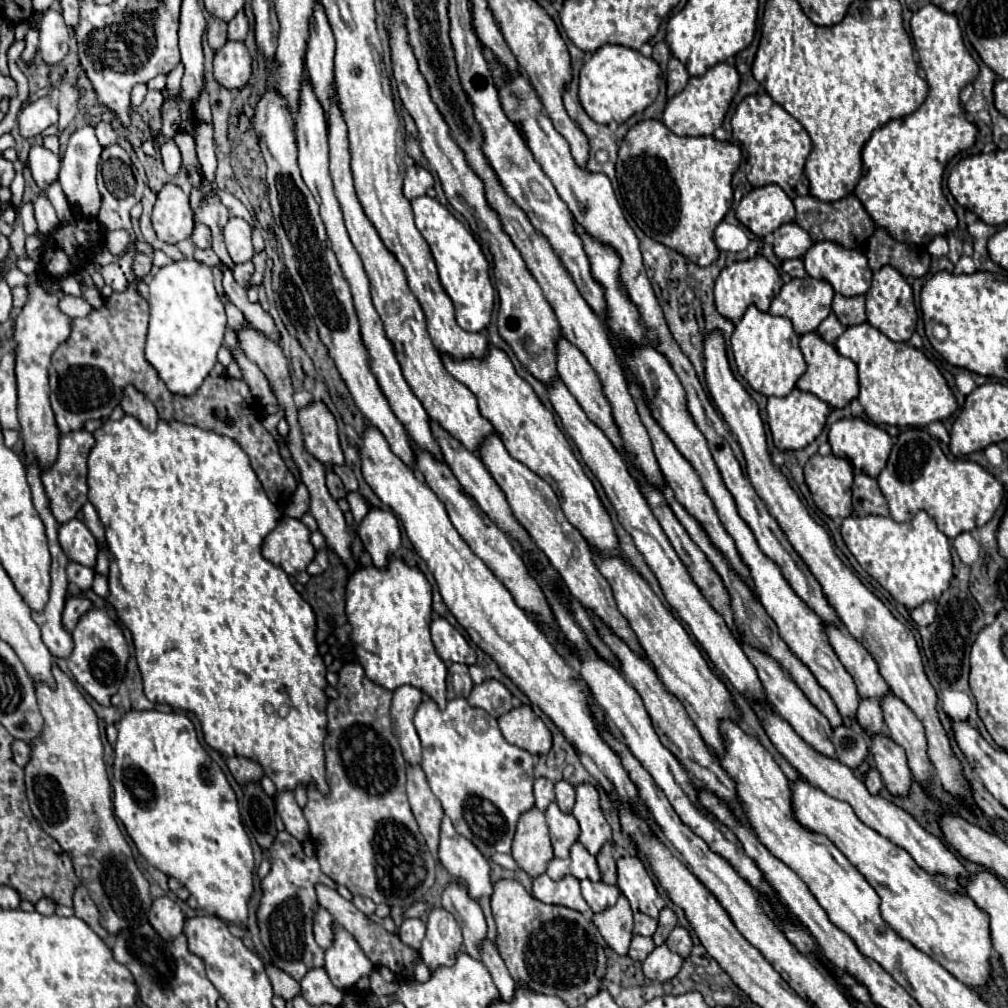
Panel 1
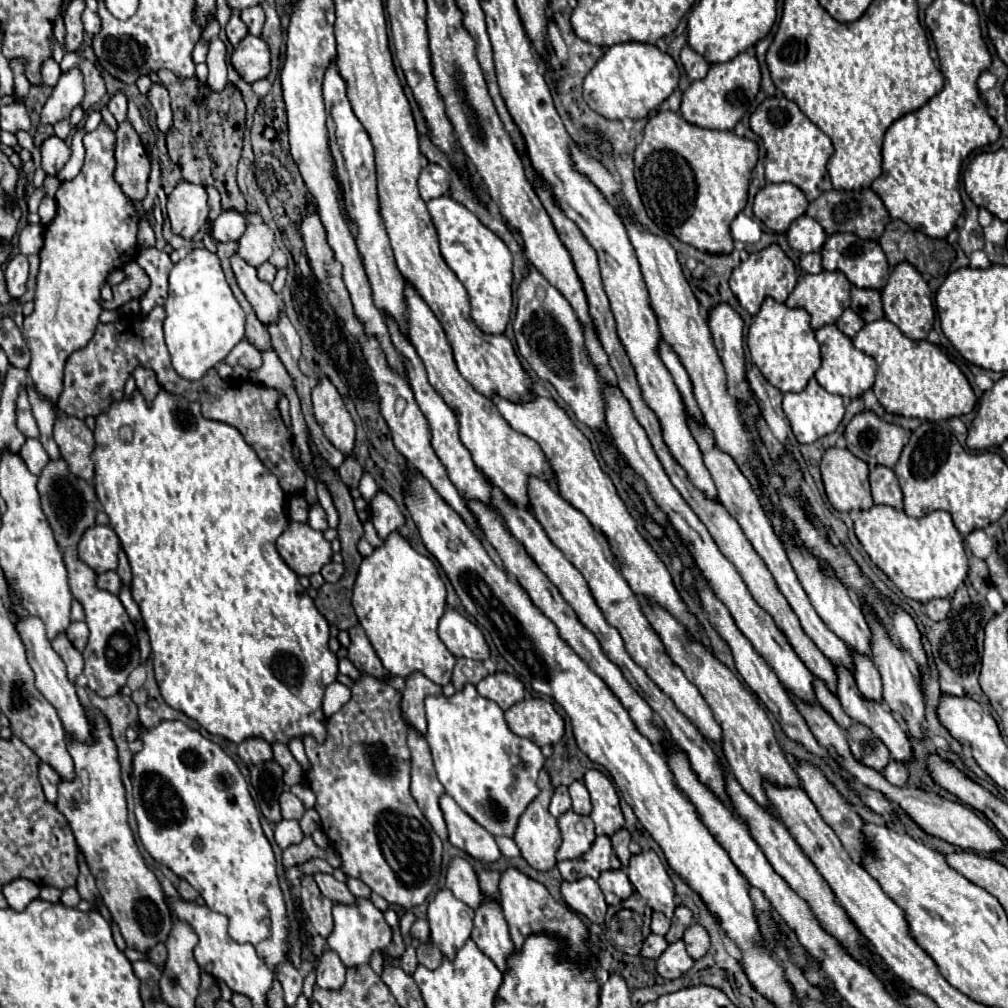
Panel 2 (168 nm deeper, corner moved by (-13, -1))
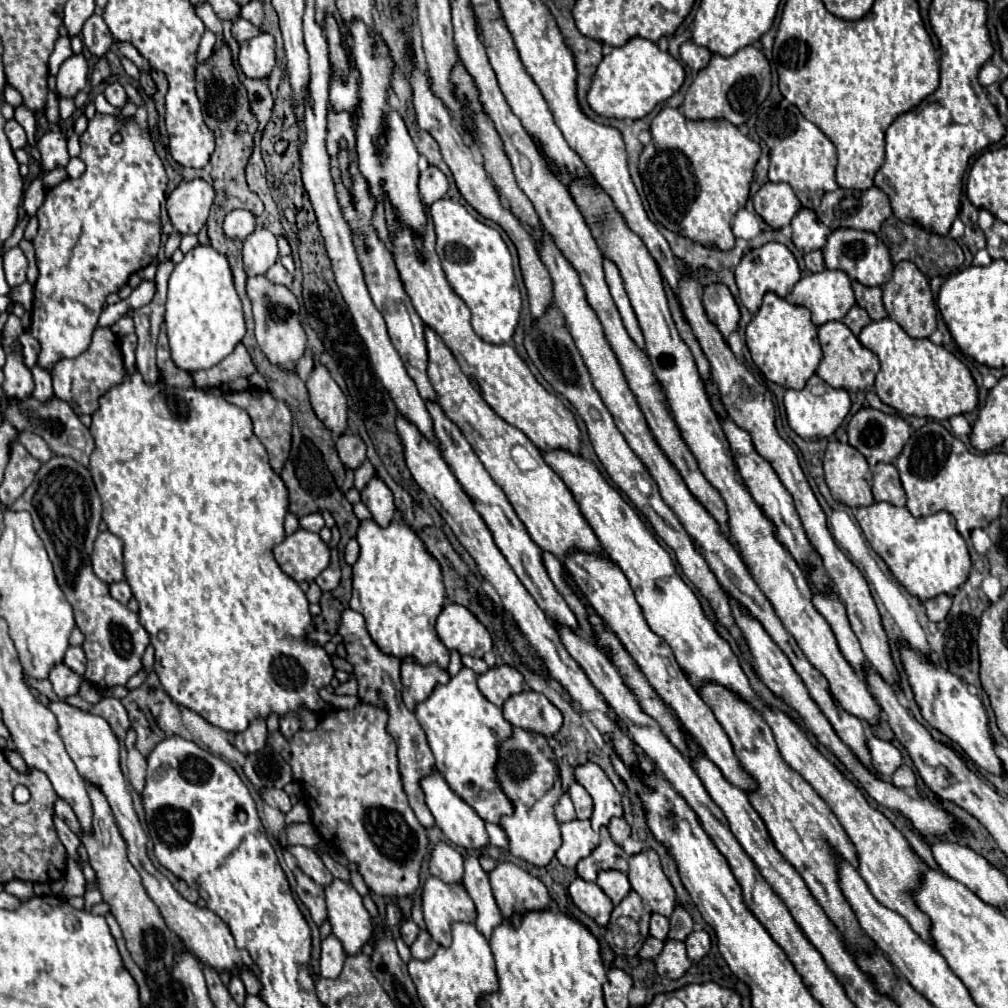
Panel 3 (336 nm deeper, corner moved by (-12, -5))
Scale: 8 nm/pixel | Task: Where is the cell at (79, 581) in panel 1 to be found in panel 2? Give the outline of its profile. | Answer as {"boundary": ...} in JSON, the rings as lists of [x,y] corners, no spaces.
{"boundary":[[[104,572],[104,574],[98,574],[98,586],[102,590],[108,590],[112,594],[118,594],[120,592],[120,578],[116,572]]]}

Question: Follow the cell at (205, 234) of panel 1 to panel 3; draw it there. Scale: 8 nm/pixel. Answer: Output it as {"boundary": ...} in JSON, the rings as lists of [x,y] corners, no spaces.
{"boundary":[[[233,210],[225,216],[223,232],[231,240],[245,240],[255,228],[255,216],[247,210]]]}

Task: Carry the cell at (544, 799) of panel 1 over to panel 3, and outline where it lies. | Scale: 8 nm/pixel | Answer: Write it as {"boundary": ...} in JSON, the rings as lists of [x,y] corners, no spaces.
{"boundary":[[[563,794],[555,806],[555,818],[557,822],[571,822],[575,820],[575,810],[573,810],[573,804],[571,804],[571,798],[569,794]]]}

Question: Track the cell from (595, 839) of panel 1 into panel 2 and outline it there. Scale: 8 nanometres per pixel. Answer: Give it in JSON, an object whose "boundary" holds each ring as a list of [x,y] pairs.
{"boundary":[[[586,770],[584,784],[592,796],[590,818],[596,824],[596,834],[612,836],[624,826],[624,816],[620,810],[620,800],[612,782],[600,770]]]}

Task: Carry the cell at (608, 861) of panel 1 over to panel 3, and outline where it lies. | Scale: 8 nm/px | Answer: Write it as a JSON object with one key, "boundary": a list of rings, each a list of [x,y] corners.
{"boundary":[[[615,818],[615,820],[611,820],[611,824],[609,824],[607,828],[609,828],[609,834],[611,834],[613,842],[619,844],[619,846],[621,846],[623,840],[629,838],[629,834],[631,834],[631,828],[629,828],[629,824],[627,824],[623,818]]]}

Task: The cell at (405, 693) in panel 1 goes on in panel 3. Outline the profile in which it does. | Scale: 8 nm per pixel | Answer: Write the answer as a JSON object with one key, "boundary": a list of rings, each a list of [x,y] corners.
{"boundary":[[[413,658],[401,662],[401,680],[403,680],[403,702],[415,712],[415,706],[425,702],[437,684],[447,684],[449,674],[437,664],[421,666]]]}

